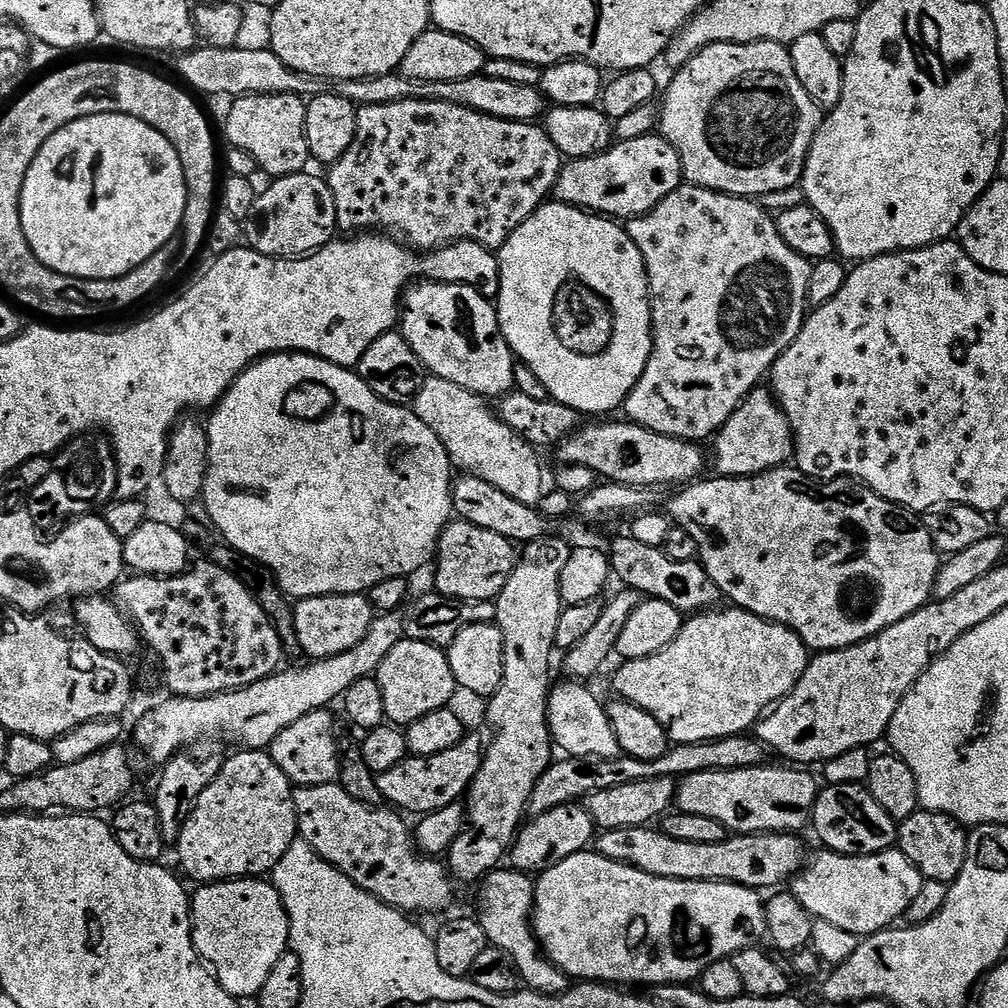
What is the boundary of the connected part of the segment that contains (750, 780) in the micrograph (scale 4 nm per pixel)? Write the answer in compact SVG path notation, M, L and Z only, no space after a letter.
M757 766L755 768L731 768L730 770L722 770L714 768L710 772L695 772L689 776L679 777L676 786L676 798L674 801L675 807L686 814L702 814L702 818L714 818L714 822L718 822L722 827L728 829L732 834L747 834L750 832L791 832L793 834L803 833L803 828L809 827L812 811L816 805L818 795L818 780L811 776L811 771L801 770L796 766L784 766L788 768L764 768L765 766Z

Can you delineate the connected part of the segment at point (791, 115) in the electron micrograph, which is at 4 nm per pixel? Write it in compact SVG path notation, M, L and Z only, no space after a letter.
M755 40L749 44L711 44L706 46L690 62L686 62L680 68L675 69L672 81L668 89L663 89L664 105L661 103L658 108L658 132L664 137L674 150L678 150L680 165L684 171L683 179L689 184L695 184L697 188L709 188L715 192L725 192L728 196L742 196L745 198L757 198L764 194L771 194L774 191L786 190L788 187L799 185L804 178L804 167L808 151L812 145L812 139L820 128L822 113L814 102L810 102L810 94L802 90L802 82L798 82L798 74L794 74L794 62L790 58L788 48L783 44Z

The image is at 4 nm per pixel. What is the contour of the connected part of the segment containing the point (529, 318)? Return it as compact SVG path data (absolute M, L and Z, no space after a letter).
M545 202L540 209L522 226L518 226L510 234L510 238L498 250L500 261L500 291L494 297L496 313L500 319L500 329L510 346L513 357L519 363L524 364L534 374L538 374L538 382L546 386L549 397L566 406L570 406L575 412L587 414L587 412L612 412L621 407L628 399L630 390L642 378L646 370L646 362L652 353L652 297L648 294L648 275L644 265L644 255L634 246L634 242L628 237L627 231L620 228L615 219L605 218L600 214L589 214L585 209L578 208L574 204L562 204L559 202Z

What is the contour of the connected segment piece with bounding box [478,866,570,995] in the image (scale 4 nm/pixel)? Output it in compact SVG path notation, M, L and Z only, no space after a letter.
M497 866L487 873L479 881L480 884L480 913L478 919L482 930L486 934L486 938L491 947L502 950L512 961L516 969L519 981L532 992L542 993L544 995L560 995L567 991L570 981L546 959L538 956L538 946L536 938L528 929L528 907L532 904L532 880L533 877L526 872L518 872L511 866Z

